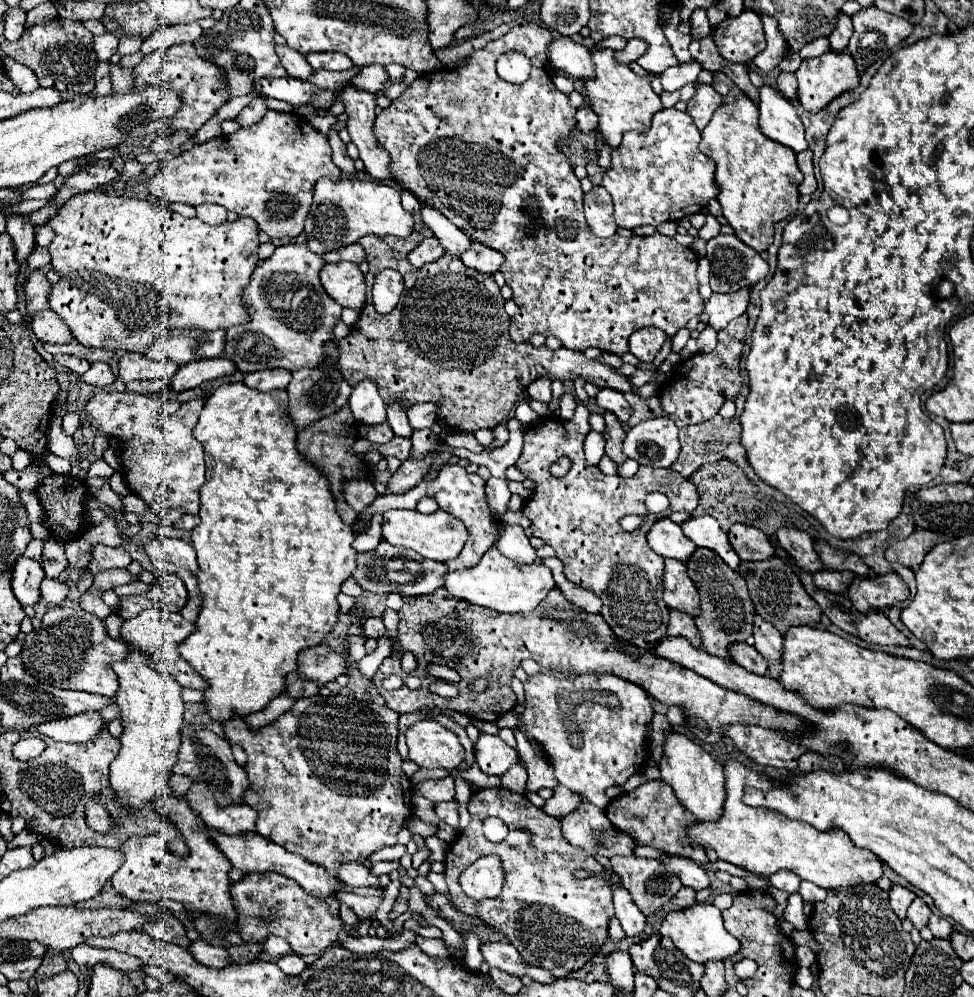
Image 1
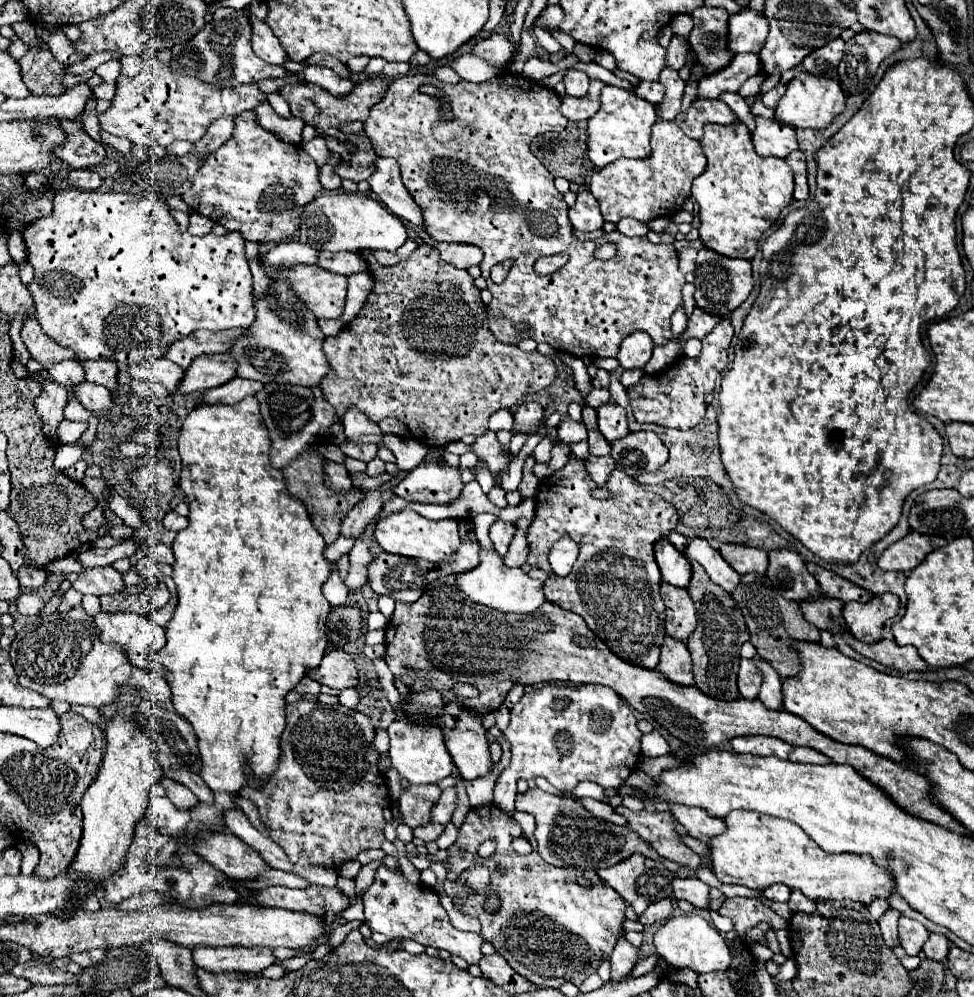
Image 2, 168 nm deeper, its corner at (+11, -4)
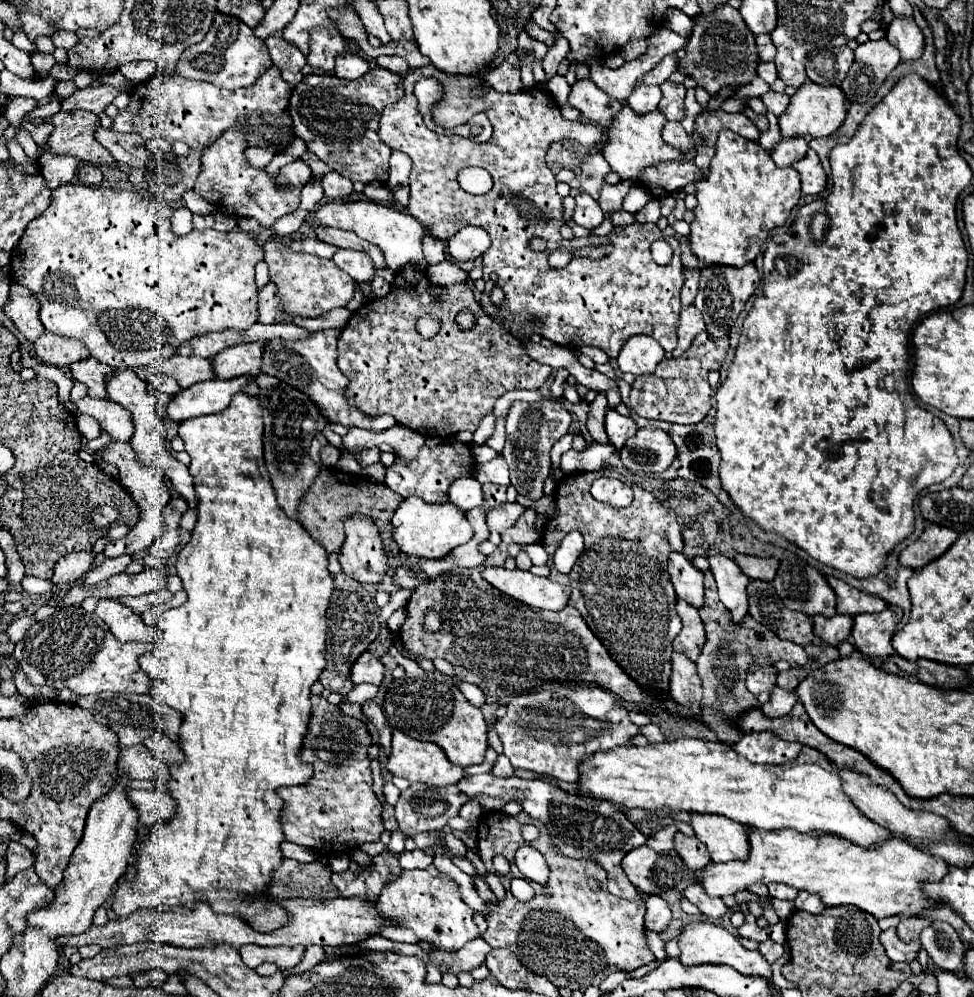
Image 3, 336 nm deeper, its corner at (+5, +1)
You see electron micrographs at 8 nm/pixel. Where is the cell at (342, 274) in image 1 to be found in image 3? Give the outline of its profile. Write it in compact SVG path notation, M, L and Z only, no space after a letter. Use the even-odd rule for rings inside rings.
M266 241L264 251L270 283L278 287L278 295L288 319L320 317L330 309L346 307L346 303L352 299L356 283L342 269L338 269L332 259L320 259L308 253L290 251L290 247L280 241Z

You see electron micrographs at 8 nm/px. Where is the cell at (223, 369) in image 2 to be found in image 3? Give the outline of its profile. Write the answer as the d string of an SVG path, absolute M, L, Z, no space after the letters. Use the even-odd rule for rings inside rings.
M256 341L256 343L236 345L218 353L212 359L216 377L218 379L234 379L240 375L256 377L262 367L262 347L266 347L266 343Z

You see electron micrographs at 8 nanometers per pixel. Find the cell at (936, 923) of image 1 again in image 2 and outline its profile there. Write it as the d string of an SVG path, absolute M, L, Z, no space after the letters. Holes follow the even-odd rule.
M930 934L930 938L924 942L924 954L926 958L932 958L932 960L946 960L946 954L948 954L948 948L950 948L950 942L944 934Z

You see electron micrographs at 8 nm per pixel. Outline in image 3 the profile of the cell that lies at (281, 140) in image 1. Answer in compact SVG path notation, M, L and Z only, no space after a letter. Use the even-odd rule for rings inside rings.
M240 129L226 131L202 153L202 171L194 185L194 191L200 193L214 209L220 209L234 217L254 217L262 227L272 227L280 217L296 211L300 203L300 189L306 179L310 179L310 167L304 161L288 163L280 169L278 177L268 177L262 169L254 169L246 163L244 149L246 139Z

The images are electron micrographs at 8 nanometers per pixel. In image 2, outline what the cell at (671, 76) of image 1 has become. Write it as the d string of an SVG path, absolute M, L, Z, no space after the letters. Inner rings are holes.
M658 80L654 82L640 82L640 86L634 92L636 96L652 102L652 104L660 104L660 100L664 100L664 84L660 84Z

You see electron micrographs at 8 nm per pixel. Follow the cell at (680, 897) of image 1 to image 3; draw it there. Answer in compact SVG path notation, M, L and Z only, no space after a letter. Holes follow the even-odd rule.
M650 895L646 897L646 907L648 911L644 915L644 929L654 931L654 933L664 933L672 919L672 911L668 903L658 895Z

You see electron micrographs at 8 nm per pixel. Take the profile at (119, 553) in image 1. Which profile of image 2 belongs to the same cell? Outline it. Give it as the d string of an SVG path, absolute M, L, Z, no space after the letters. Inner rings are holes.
M112 566L90 568L80 574L80 578L74 582L74 588L80 594L102 596L102 594L114 594L124 590L124 580L122 580L122 574Z

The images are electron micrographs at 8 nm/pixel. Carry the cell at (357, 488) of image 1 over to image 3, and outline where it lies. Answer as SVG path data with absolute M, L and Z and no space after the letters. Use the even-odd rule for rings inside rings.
M326 445L322 451L320 451L320 459L328 465L336 465L338 459L340 459L340 451L334 447L334 445Z

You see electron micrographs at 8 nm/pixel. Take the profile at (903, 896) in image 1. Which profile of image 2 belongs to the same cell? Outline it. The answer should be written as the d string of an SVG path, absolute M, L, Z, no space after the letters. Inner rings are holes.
M888 908L882 918L878 920L880 928L882 928L882 936L886 940L888 946L896 946L898 944L898 918L900 918L900 912L894 910L894 908Z

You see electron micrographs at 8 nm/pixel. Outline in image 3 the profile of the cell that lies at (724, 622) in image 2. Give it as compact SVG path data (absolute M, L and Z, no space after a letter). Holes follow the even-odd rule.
M710 571L704 573L704 589L706 589L706 597L704 597L704 607L700 611L700 619L706 631L706 645L696 661L698 675L704 687L702 719L706 727L716 733L718 741L726 745L734 745L744 735L744 731L736 727L736 719L744 715L746 711L760 705L758 699L754 699L754 695L746 689L746 673L750 671L750 667L752 665L770 667L780 659L788 661L790 667L804 667L808 657L800 645L778 639L770 629L766 629L762 623L752 619L750 615L744 617L742 625L732 625L730 613L718 599L714 575Z

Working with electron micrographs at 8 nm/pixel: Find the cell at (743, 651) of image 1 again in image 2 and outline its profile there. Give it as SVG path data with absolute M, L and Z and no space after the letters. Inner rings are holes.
M742 658L740 660L740 672L738 672L738 688L744 698L756 698L762 684L760 670L752 664L752 660Z

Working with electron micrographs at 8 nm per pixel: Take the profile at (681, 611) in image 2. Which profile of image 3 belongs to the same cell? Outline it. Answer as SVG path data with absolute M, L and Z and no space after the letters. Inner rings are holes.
M678 599L676 611L678 611L678 617L682 619L682 631L674 639L674 651L686 655L690 661L696 661L706 641L700 615L692 605L688 605L682 599Z

